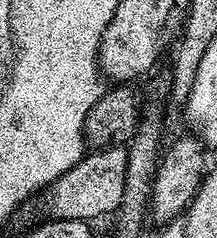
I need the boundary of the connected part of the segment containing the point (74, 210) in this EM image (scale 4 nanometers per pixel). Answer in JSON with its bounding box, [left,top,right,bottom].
[46,145,126,222]

